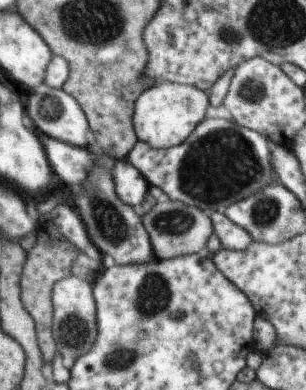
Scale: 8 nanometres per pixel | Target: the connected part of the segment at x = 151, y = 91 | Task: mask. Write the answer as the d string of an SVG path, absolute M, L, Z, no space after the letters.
M162 82L145 89L135 100L132 112L132 127L137 141L153 149L166 149L183 143L204 119L207 105L207 94L195 86Z

